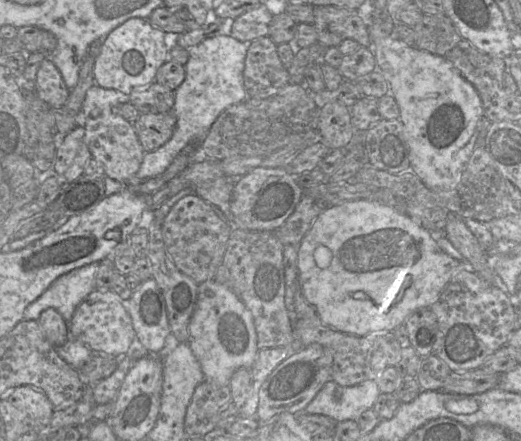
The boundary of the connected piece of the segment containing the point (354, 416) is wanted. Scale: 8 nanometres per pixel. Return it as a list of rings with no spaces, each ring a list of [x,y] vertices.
[[[372,380],[354,386],[341,386],[329,381],[307,405],[304,412],[325,415],[338,422],[357,420],[364,411],[373,408],[380,393],[378,385]]]

